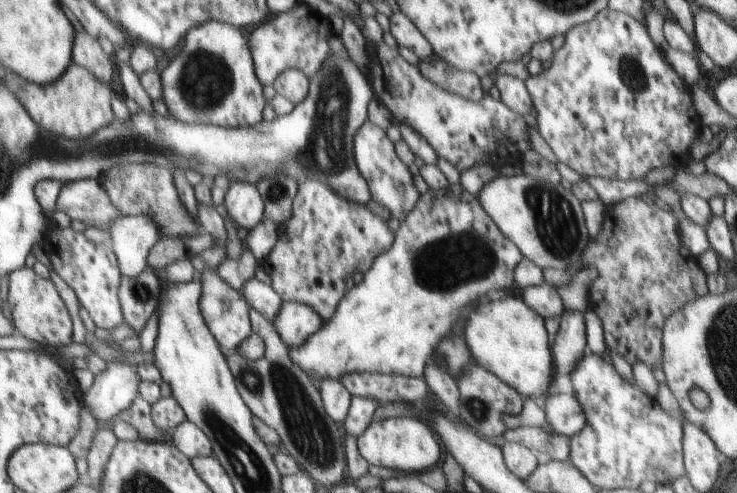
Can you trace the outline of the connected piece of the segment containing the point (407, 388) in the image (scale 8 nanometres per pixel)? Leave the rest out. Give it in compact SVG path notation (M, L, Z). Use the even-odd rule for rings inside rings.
M348 374L341 384L350 392L351 397L374 398L382 404L387 402L423 402L429 384L424 377L400 376L398 374Z

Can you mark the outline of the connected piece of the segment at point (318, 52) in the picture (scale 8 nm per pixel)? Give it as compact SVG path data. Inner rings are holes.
M304 2L294 4L294 8L282 14L271 14L266 22L258 24L250 34L250 49L253 50L258 80L264 86L273 85L278 76L288 68L298 68L306 72L306 76L314 76L330 58L330 34L332 28L328 20L320 16L316 10L308 8Z

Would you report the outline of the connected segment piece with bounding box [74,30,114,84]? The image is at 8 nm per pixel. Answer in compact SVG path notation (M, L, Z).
M78 30L74 59L81 65L94 72L102 82L110 84L114 73L113 64L96 36L88 30Z

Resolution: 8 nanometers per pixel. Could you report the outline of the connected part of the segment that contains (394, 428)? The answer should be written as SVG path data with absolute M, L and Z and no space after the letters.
M400 416L371 422L358 439L358 451L369 465L390 468L399 473L412 472L419 474L420 470L431 468L440 460L442 450L432 430L417 417Z

